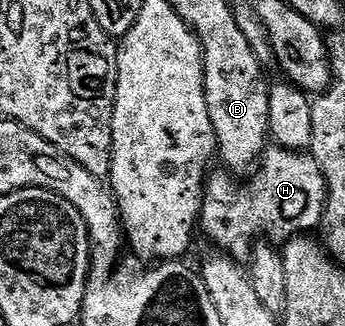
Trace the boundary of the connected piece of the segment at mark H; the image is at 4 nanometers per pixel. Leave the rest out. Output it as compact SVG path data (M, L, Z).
M277 145L267 146L260 166L249 176L251 179L239 187L234 180L237 178L229 170L221 170L207 178L200 231L220 250L226 251L222 253L229 258L249 260L255 242L263 237L271 244L282 245L303 233L313 232L310 230L321 224L322 214L326 212L326 179L313 155Z

